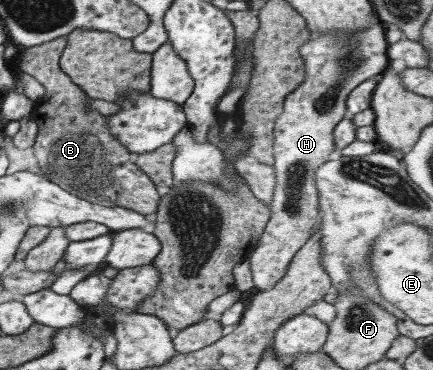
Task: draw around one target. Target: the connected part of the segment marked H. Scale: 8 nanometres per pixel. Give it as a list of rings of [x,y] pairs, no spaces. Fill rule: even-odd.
[[[373,22],[368,29],[347,35],[343,31],[327,31],[327,33],[312,32],[311,37],[301,46],[300,53],[305,59],[305,80],[284,100],[283,112],[277,117],[274,128],[274,145],[276,179],[270,204],[270,218],[264,232],[250,249],[248,259],[252,270],[255,286],[259,290],[269,290],[284,277],[292,258],[313,236],[320,223],[318,213],[318,191],[316,191],[316,170],[333,156],[337,155],[334,141],[334,128],[348,115],[346,100],[348,94],[368,78],[379,78],[387,69],[389,59],[386,40],[386,25]]]

